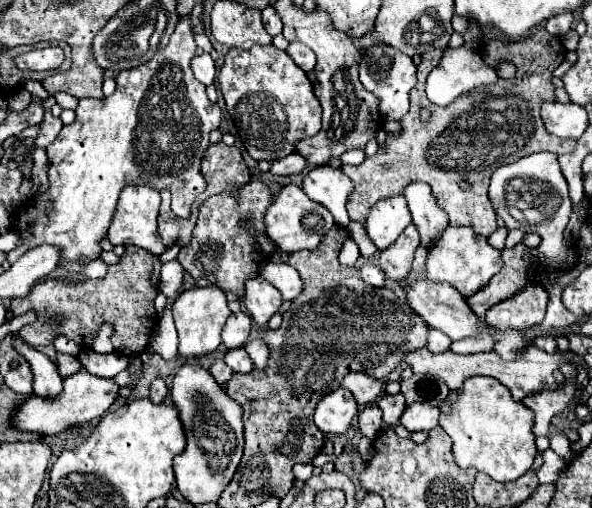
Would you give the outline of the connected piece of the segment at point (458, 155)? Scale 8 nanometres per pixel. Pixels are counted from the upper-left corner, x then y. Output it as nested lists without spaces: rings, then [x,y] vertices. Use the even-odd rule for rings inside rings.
[[[536,29],[530,35],[526,35],[526,39],[516,39],[516,41],[506,41],[500,37],[484,37],[480,53],[482,59],[490,65],[490,67],[498,67],[500,61],[508,61],[516,65],[516,75],[514,79],[498,79],[498,83],[488,85],[488,87],[480,87],[476,91],[470,91],[462,97],[458,97],[454,103],[450,103],[448,107],[438,107],[434,103],[430,103],[426,99],[424,93],[424,81],[428,71],[440,61],[442,57],[442,50],[434,49],[433,51],[426,51],[422,55],[422,63],[418,65],[418,83],[416,87],[410,91],[410,109],[406,113],[406,117],[400,119],[402,125],[402,135],[398,139],[394,137],[386,137],[386,149],[378,151],[372,157],[366,157],[360,165],[342,165],[342,171],[352,179],[354,183],[354,191],[350,193],[348,199],[348,213],[350,219],[354,221],[366,221],[368,211],[372,209],[372,205],[380,199],[388,199],[388,197],[396,197],[404,193],[404,187],[408,183],[414,181],[424,181],[430,185],[438,207],[444,207],[444,211],[448,213],[448,219],[452,225],[462,227],[462,225],[470,225],[474,227],[474,231],[478,235],[492,235],[492,231],[496,231],[496,213],[492,213],[492,205],[488,199],[488,183],[490,183],[490,175],[504,163],[514,163],[526,155],[532,153],[540,153],[540,151],[550,151],[554,155],[562,155],[562,153],[570,153],[574,151],[576,141],[572,139],[560,139],[550,135],[544,129],[542,117],[540,117],[540,105],[544,101],[556,101],[554,97],[554,85],[552,85],[552,73],[554,69],[564,61],[566,55],[566,47],[562,45],[562,39],[556,35],[550,35],[546,29]],[[422,109],[430,109],[432,115],[428,121],[420,121],[420,111]],[[458,181],[470,181],[472,187],[462,191],[458,187]]]

